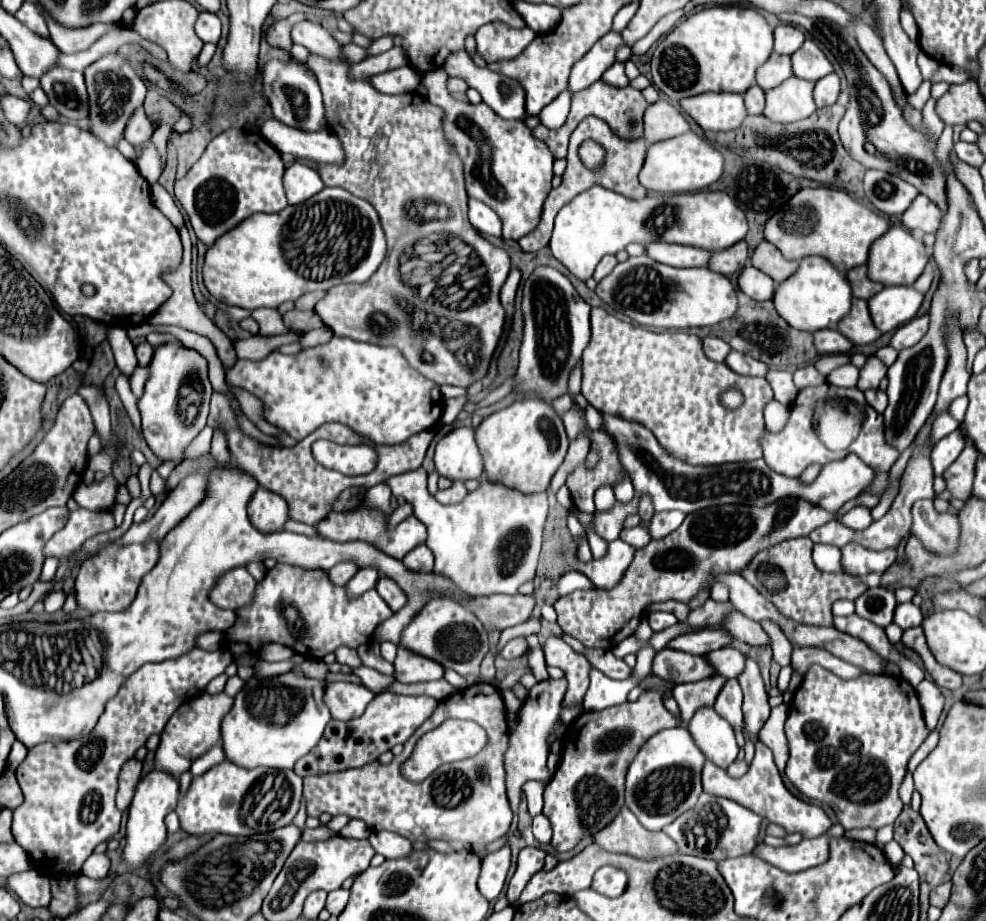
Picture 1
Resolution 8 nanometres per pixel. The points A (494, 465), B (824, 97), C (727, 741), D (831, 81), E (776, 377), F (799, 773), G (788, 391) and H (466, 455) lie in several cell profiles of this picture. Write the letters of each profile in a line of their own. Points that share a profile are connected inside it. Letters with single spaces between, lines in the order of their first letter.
A
B D
C
E G
F
H

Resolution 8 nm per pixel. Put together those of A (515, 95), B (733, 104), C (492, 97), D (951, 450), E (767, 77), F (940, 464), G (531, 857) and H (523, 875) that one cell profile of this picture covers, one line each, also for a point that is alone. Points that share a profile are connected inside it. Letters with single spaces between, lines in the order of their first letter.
A C
B
D F
E
G H

